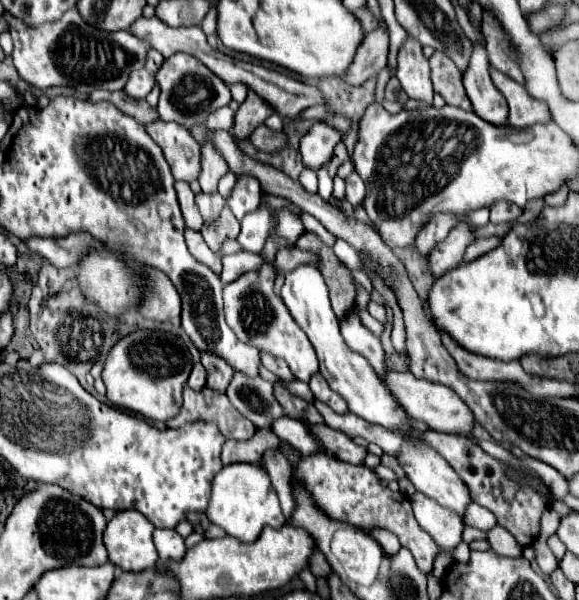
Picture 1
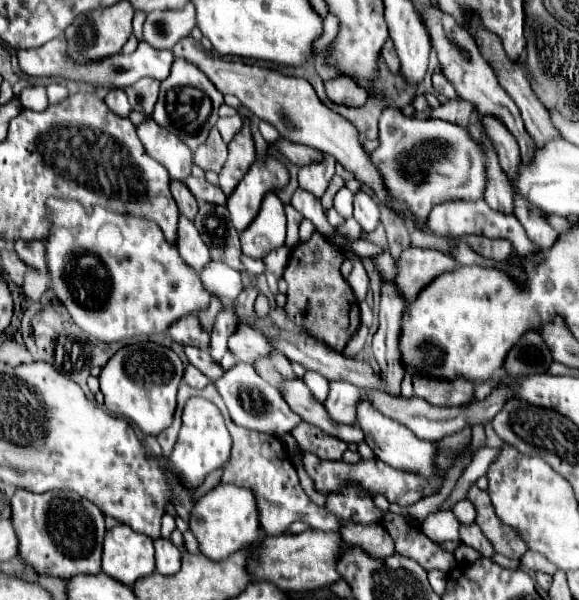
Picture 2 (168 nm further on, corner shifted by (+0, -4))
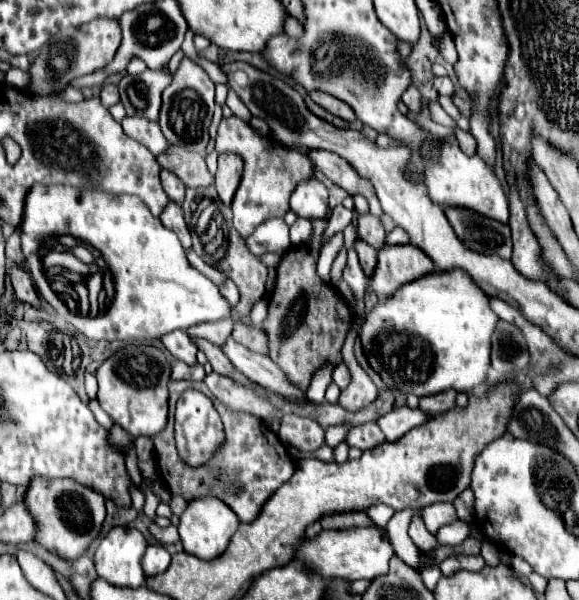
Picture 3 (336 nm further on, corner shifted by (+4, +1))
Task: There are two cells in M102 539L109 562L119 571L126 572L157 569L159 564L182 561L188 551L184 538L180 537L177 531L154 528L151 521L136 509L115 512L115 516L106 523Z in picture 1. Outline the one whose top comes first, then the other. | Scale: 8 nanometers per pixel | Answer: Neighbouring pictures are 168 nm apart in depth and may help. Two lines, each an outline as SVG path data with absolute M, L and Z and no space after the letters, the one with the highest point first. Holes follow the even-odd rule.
M136 509L115 512L115 516L106 523L102 537L109 562L113 563L119 571L138 572L157 569L159 555L153 544L153 530L151 521Z
M154 528L152 539L159 555L159 564L182 561L188 551L184 538L174 529Z

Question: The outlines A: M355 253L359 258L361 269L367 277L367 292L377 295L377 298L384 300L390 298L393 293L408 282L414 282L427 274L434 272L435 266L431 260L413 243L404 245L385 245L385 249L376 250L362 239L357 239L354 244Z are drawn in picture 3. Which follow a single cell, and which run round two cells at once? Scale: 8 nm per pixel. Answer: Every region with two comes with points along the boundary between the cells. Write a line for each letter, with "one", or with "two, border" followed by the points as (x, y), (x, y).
A: two, border (378, 251), (374, 266), (369, 280)

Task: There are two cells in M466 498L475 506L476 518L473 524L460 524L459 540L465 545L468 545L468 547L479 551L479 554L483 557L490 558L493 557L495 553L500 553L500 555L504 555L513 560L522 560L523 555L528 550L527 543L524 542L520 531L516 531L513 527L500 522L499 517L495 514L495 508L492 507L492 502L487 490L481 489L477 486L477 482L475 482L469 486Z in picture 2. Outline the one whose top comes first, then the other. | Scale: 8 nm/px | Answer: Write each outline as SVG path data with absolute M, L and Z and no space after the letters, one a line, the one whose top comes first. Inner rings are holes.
M475 482L469 486L466 498L475 506L475 524L487 536L495 553L513 560L522 560L528 550L527 543L524 542L520 531L500 522L487 490L481 489Z
M475 523L473 524L460 524L460 541L468 547L479 551L479 554L483 557L493 557L495 550L488 542L487 536L483 534L483 531Z

